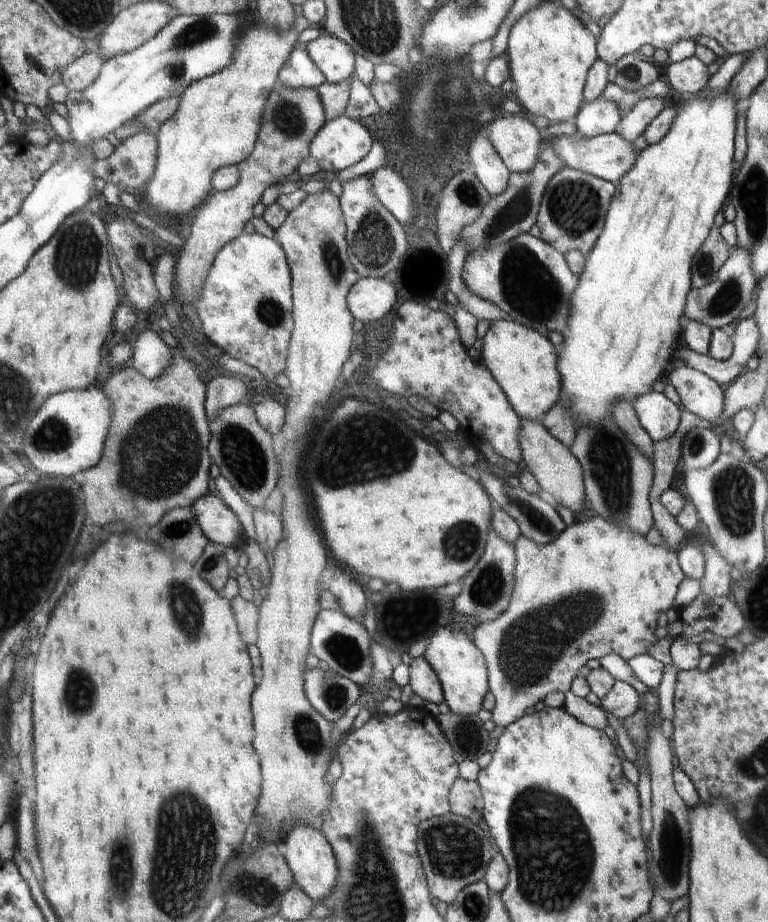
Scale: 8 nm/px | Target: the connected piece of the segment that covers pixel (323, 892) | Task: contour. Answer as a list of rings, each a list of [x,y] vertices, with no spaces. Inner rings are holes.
[[[297,825],[286,836],[282,847],[290,870],[293,871],[293,877],[296,879],[296,886],[300,887],[314,904],[326,901],[335,892],[339,880],[337,859],[328,838],[313,826]]]

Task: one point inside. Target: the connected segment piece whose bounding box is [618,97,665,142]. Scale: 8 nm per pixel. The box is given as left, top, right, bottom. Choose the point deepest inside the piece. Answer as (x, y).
(634, 123)

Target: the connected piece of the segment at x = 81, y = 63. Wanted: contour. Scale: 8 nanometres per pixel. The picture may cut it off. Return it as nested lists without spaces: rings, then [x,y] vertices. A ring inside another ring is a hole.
[[[86,53],[66,70],[65,86],[70,92],[88,90],[101,75],[105,61],[103,56],[96,53]]]

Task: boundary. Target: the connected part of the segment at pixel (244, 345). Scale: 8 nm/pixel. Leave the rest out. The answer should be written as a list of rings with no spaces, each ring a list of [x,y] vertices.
[[[246,233],[230,241],[218,255],[196,309],[206,337],[220,346],[228,356],[258,368],[268,384],[274,384],[275,374],[285,373],[288,343],[293,331],[293,298],[291,270],[284,249],[276,238]]]

